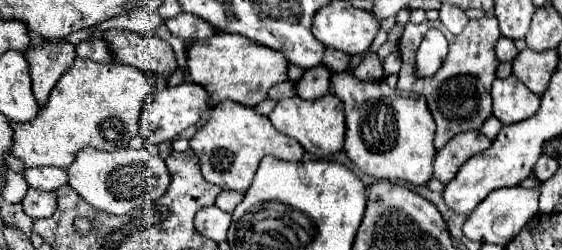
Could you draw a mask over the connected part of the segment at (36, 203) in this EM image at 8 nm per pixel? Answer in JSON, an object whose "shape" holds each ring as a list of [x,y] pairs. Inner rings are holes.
{"shape":[[[29,188],[25,198],[21,200],[21,206],[25,214],[31,218],[49,218],[53,216],[57,208],[57,196],[55,192],[43,192],[43,190]]]}

